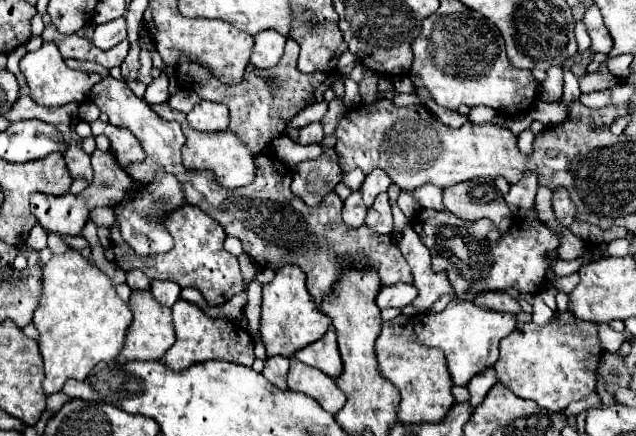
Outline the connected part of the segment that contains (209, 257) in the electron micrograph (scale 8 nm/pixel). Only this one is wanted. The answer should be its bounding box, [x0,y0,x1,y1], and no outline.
[110,205,244,307]

